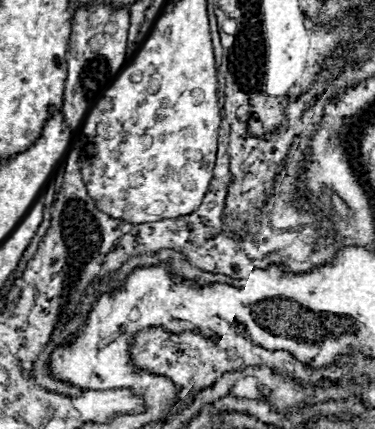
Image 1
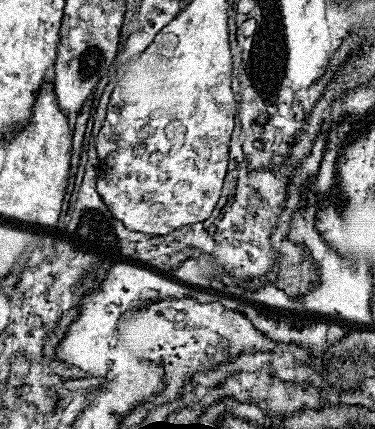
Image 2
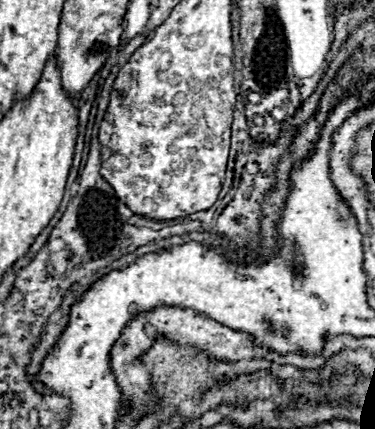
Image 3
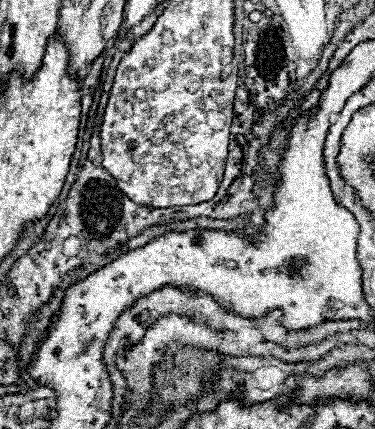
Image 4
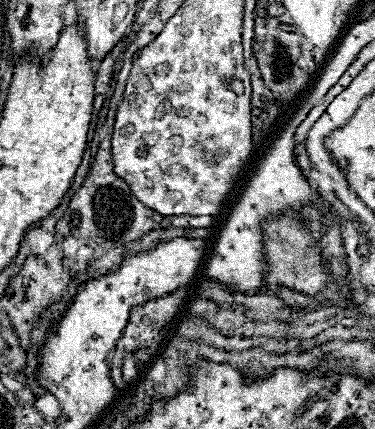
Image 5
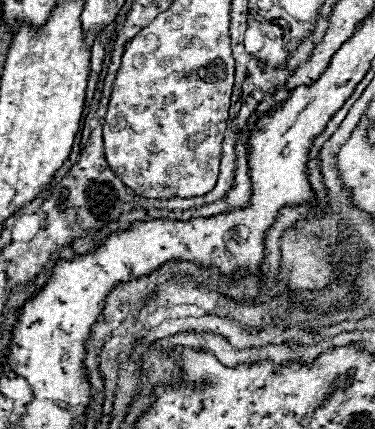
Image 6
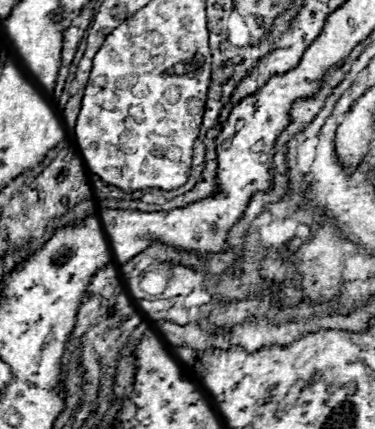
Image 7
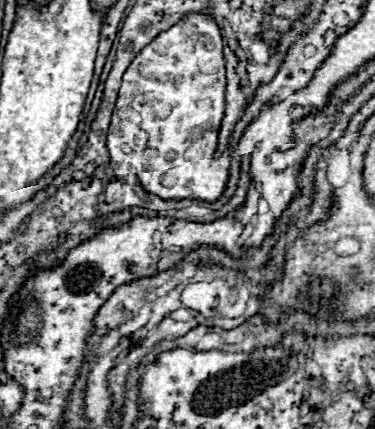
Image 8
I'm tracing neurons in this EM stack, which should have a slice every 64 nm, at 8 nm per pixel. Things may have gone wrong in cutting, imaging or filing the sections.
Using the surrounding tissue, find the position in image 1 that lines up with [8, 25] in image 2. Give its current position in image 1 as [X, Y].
[15, 36]

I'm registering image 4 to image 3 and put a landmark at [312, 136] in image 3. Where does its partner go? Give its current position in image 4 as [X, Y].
[313, 130]

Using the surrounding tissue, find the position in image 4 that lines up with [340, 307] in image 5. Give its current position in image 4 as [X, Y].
[345, 311]

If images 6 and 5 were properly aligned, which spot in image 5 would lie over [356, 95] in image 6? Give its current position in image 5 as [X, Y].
[339, 83]

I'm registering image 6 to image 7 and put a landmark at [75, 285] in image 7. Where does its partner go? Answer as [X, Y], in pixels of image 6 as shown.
[78, 301]

